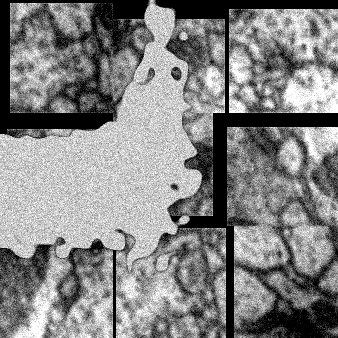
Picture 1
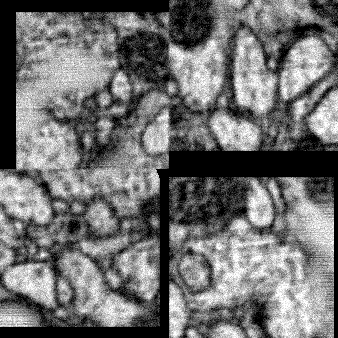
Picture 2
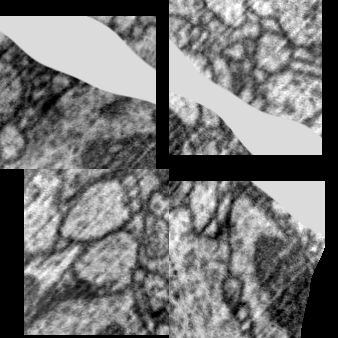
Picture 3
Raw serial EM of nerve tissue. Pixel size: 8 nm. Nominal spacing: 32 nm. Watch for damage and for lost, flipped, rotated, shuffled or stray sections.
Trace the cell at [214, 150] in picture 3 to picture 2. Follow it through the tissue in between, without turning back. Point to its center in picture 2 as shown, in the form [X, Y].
[259, 210]

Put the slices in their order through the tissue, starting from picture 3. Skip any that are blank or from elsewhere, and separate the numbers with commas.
3, 1, 2

